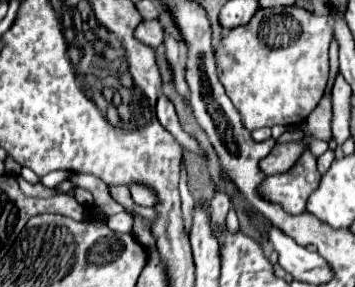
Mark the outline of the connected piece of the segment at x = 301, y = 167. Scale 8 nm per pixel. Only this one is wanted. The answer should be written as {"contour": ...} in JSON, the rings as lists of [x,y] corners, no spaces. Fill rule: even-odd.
{"contour":[[[304,137],[306,149],[302,151],[300,159],[294,163],[292,169],[276,175],[268,175],[260,187],[258,193],[262,199],[280,205],[286,213],[304,213],[306,211],[306,199],[310,197],[310,191],[318,187],[320,173],[316,169],[316,157],[310,153],[310,141],[312,137]]]}

